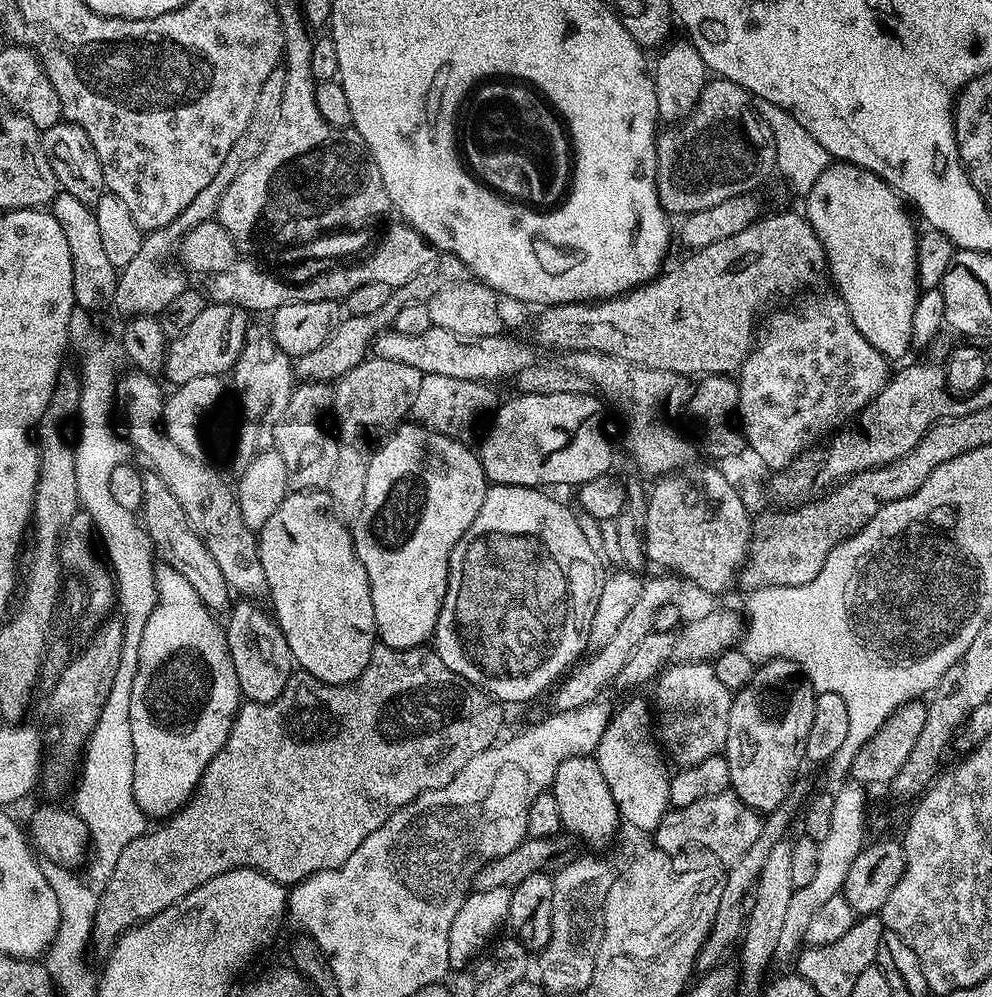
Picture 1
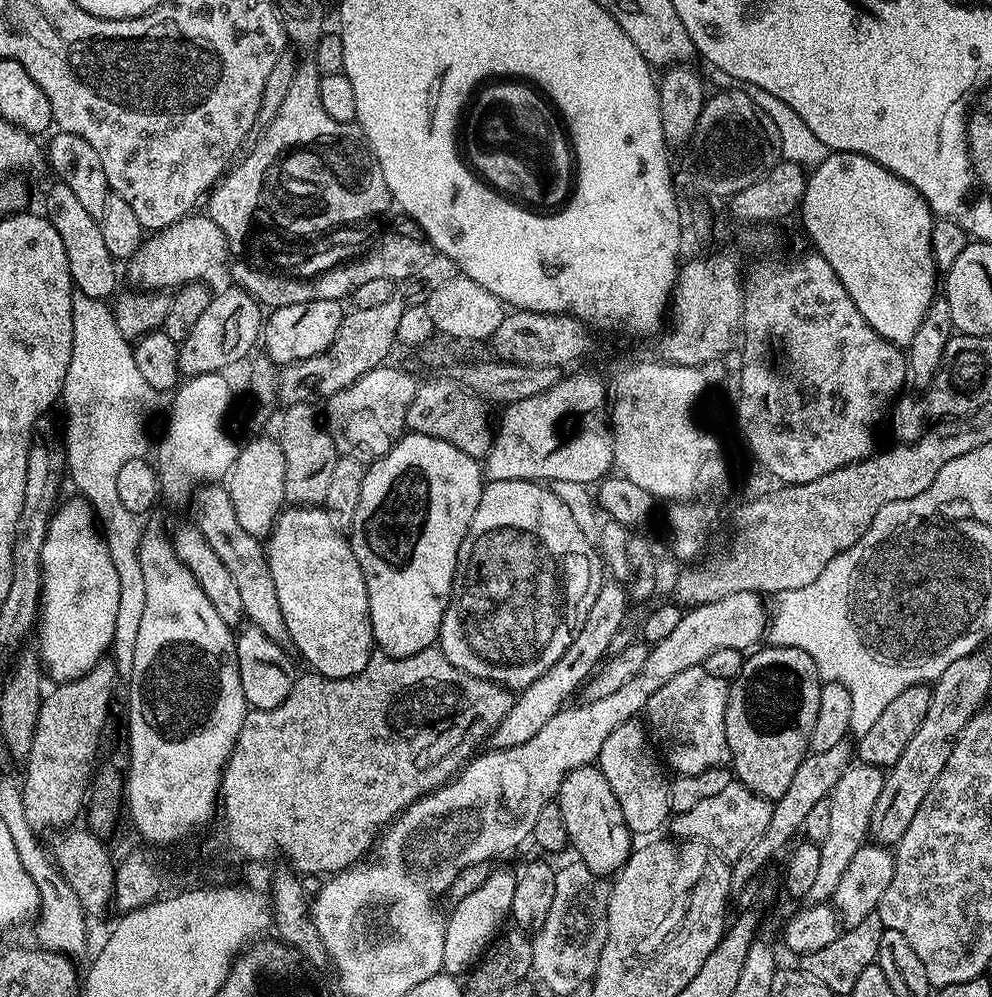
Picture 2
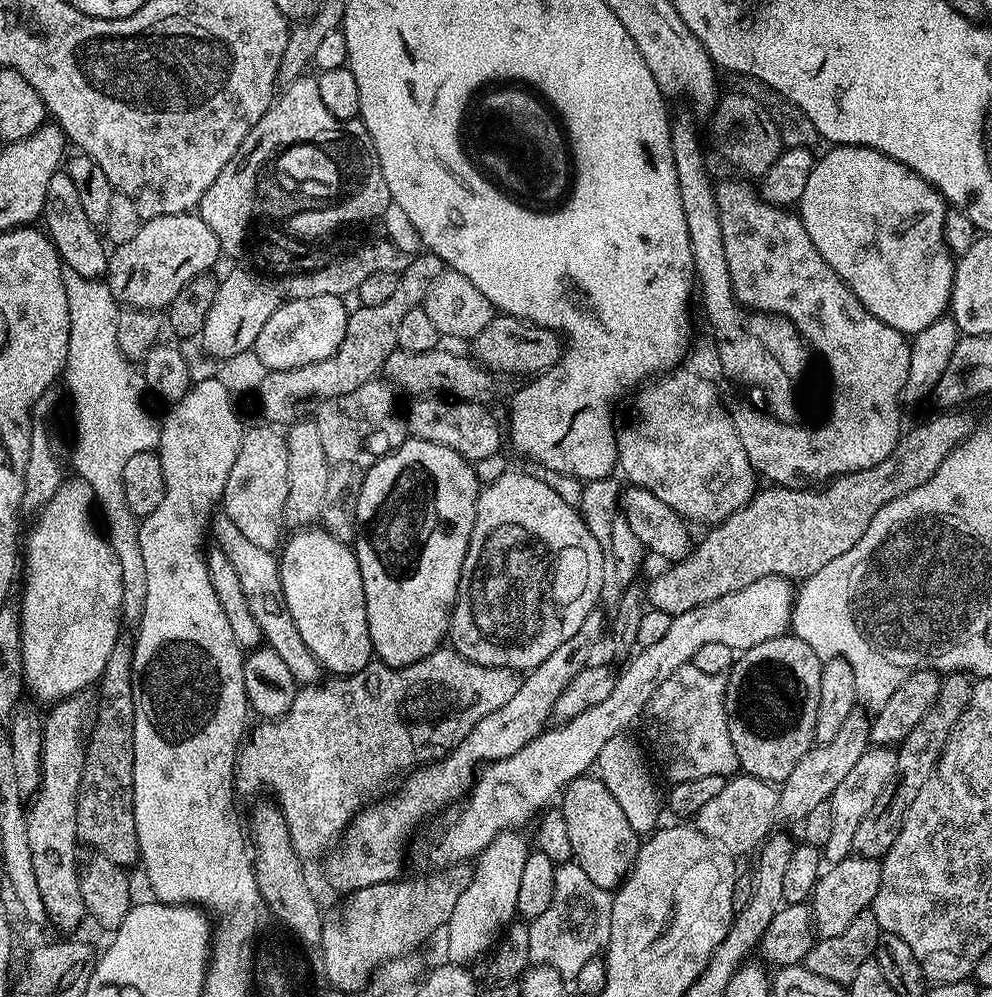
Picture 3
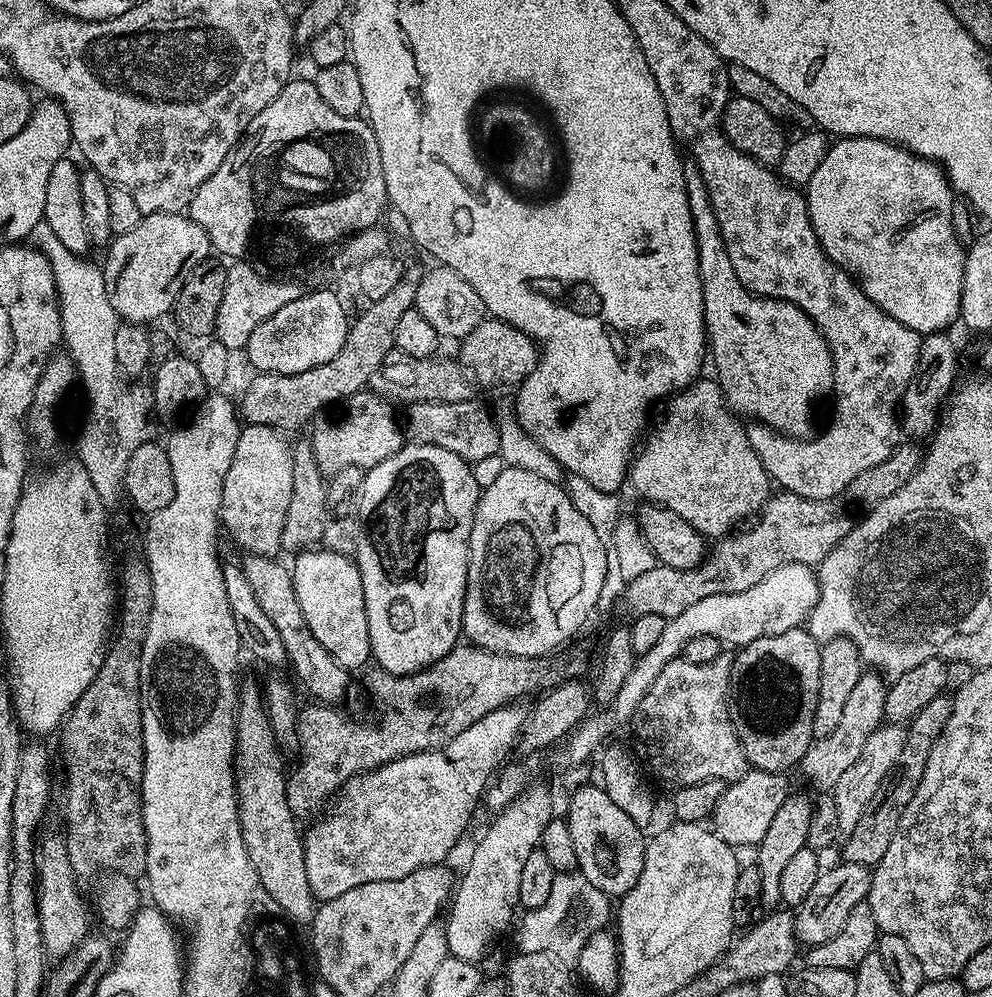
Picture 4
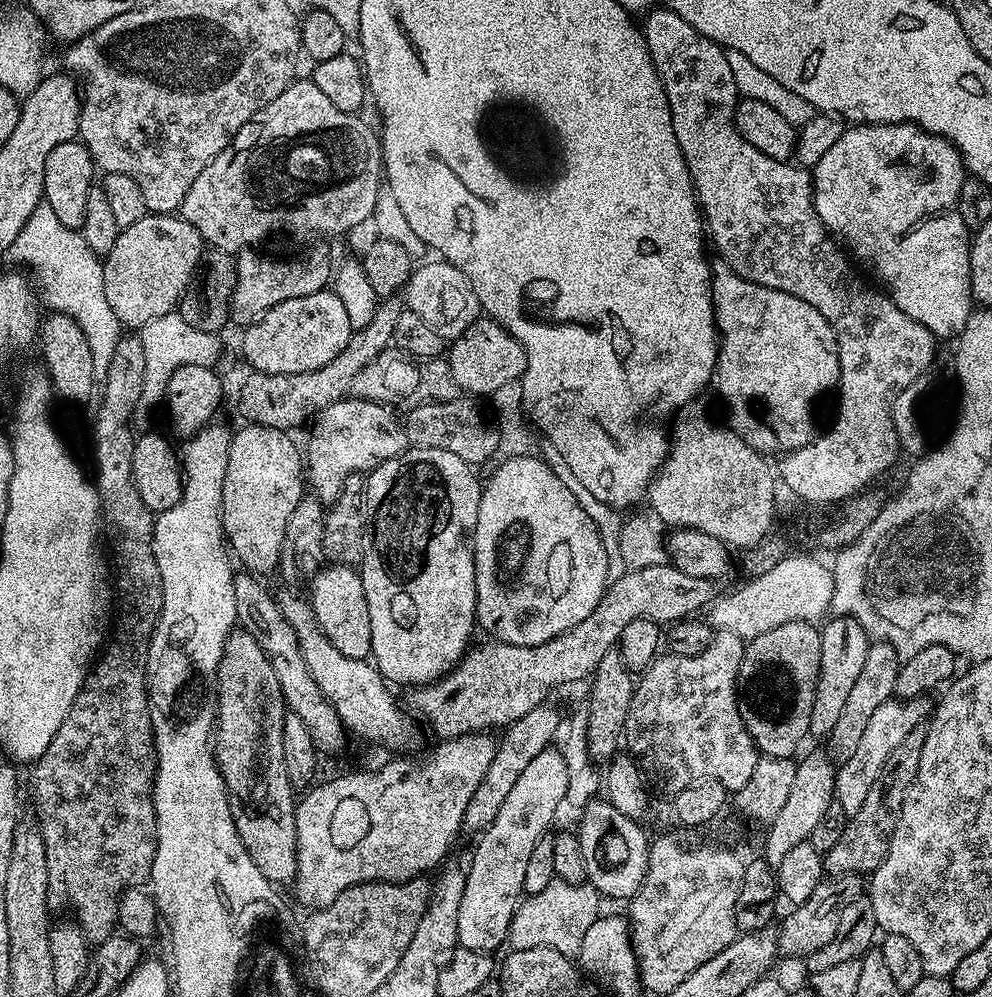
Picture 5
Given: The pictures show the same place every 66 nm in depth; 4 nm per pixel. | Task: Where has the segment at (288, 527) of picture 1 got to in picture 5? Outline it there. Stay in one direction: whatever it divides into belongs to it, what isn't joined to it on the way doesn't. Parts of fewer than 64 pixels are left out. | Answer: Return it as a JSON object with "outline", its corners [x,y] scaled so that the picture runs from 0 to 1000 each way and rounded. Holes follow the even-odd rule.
{"outline":[[[349,566],[328,568],[313,583],[313,605],[321,628],[341,648],[349,660],[371,662],[375,657],[373,640],[373,612],[369,608],[369,592],[365,592],[365,580],[358,569]]]}

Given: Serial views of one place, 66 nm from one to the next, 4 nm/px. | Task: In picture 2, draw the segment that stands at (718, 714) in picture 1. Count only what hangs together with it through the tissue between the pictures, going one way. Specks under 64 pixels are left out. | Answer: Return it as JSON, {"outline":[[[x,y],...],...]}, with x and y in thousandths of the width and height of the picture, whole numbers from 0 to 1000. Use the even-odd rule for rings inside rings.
{"outline":[[[707,668],[688,672],[688,676],[679,676],[679,680],[675,680],[675,684],[671,684],[671,688],[667,688],[663,692],[659,692],[659,696],[655,696],[653,706],[647,715],[647,722],[651,727],[654,743],[663,755],[664,761],[674,771],[677,769],[681,778],[708,776],[708,772],[724,770],[735,765],[732,728],[730,727],[734,688],[735,683],[719,680],[717,676],[712,676],[712,672]]]}

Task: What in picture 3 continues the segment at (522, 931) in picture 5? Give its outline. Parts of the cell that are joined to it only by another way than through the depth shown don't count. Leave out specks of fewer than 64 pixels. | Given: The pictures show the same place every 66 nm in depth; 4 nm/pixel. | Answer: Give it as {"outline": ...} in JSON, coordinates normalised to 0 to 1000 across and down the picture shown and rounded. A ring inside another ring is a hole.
{"outline":[[[580,865],[564,868],[558,877],[558,901],[554,901],[554,909],[532,927],[533,964],[540,969],[557,971],[570,984],[580,984],[583,973],[612,952],[617,901],[618,896],[614,892],[595,885],[587,869]]]}

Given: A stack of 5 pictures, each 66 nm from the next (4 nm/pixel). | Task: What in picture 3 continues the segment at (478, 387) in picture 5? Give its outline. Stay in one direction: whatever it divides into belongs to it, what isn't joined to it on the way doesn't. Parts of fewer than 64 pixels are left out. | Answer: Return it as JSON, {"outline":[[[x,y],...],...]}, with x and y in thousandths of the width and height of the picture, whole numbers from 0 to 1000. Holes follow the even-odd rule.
{"outline":[[[497,316],[494,327],[478,339],[478,357],[494,373],[508,379],[536,379],[552,369],[558,368],[567,356],[567,341],[557,330],[534,325],[517,317]],[[563,337],[563,338],[560,338]],[[565,340],[565,341],[564,341]]]}

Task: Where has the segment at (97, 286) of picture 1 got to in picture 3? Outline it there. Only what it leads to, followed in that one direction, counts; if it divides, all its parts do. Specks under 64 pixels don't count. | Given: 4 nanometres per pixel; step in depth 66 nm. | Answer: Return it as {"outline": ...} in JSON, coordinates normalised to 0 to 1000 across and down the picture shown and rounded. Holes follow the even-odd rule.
{"outline":[[[68,172],[56,173],[54,179],[50,179],[50,187],[46,187],[42,225],[54,243],[68,272],[92,281],[102,280],[108,274],[111,253],[107,248],[106,238],[99,232],[98,226],[93,225],[91,219],[87,219],[75,182],[69,178]]]}

